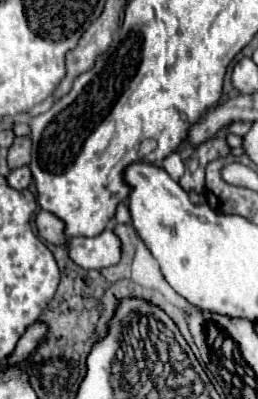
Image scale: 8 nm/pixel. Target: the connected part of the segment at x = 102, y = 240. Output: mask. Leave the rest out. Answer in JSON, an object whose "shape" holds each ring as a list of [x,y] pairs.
{"shape":[[[104,229],[96,237],[68,239],[66,251],[82,269],[102,269],[120,261],[120,239],[112,233],[112,229]]]}

